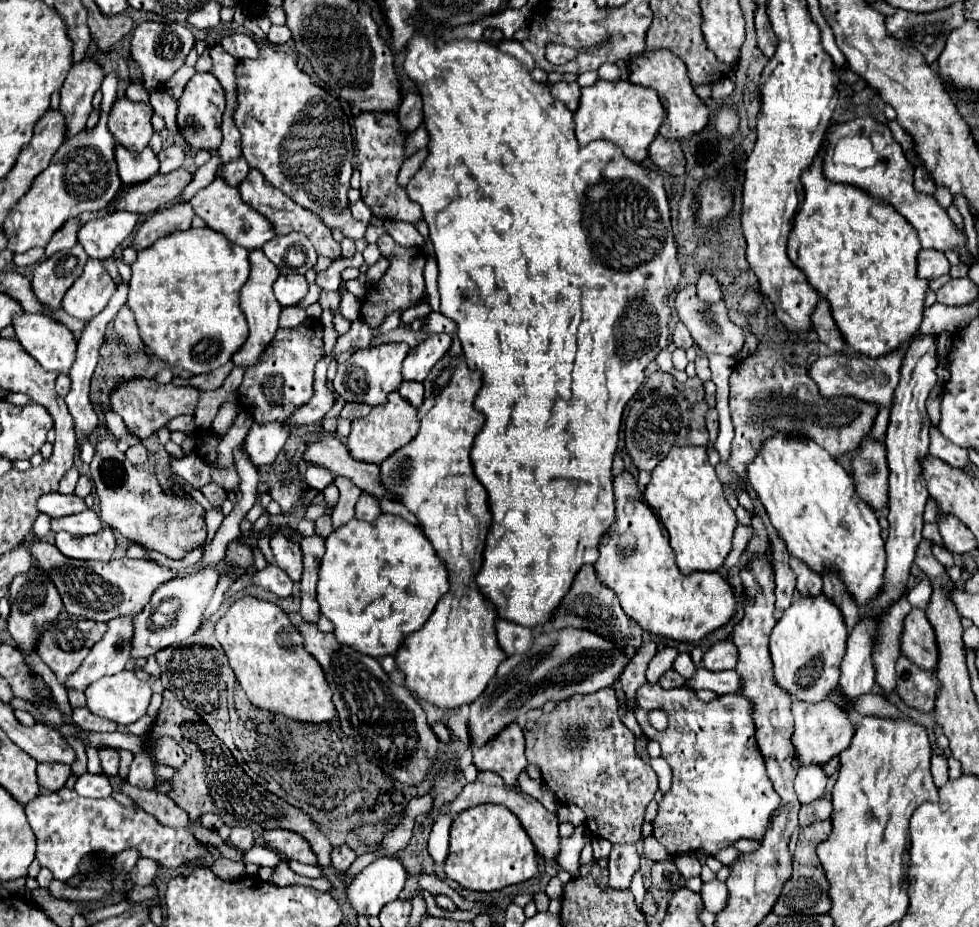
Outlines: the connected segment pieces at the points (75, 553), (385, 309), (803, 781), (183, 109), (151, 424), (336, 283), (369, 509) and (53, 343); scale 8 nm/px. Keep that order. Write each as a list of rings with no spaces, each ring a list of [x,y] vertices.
[[[104,528],[94,536],[72,536],[68,532],[58,532],[54,544],[68,558],[110,560],[116,546],[116,538],[110,528]]]
[[[382,234],[378,238],[378,248],[382,258],[386,258],[390,262],[386,274],[368,288],[368,296],[360,308],[362,320],[366,324],[370,324],[372,328],[380,326],[382,320],[390,314],[390,312],[398,312],[398,310],[406,310],[418,304],[418,300],[424,298],[426,294],[426,284],[424,284],[424,266],[426,266],[426,254],[422,252],[420,246],[400,246],[398,242],[394,242],[394,238],[390,234]]]
[[[822,764],[802,766],[798,770],[796,782],[794,782],[794,790],[796,790],[800,804],[808,804],[808,802],[820,798],[826,792],[826,784],[828,784],[828,776],[826,776]]]
[[[198,72],[190,78],[184,88],[184,94],[178,102],[178,126],[184,140],[198,150],[218,150],[222,142],[222,112],[224,112],[224,90],[220,82],[210,72]]]
[[[134,378],[126,384],[120,384],[112,394],[112,410],[122,416],[124,424],[138,438],[152,436],[160,426],[168,424],[172,418],[180,414],[194,414],[196,404],[202,396],[202,390],[194,386],[174,386],[174,384],[158,384],[148,378]]]
[[[356,252],[352,259],[340,258],[324,272],[318,272],[316,276],[316,284],[322,288],[322,290],[328,290],[328,292],[336,292],[342,284],[341,273],[348,267],[360,268],[364,263],[362,253]]]
[[[362,492],[362,496],[356,502],[356,518],[358,520],[366,520],[366,522],[372,522],[378,514],[380,514],[378,502],[370,494]]]
[[[22,314],[22,316],[14,316],[12,322],[14,330],[16,330],[16,340],[24,346],[24,350],[34,356],[42,368],[46,368],[48,372],[58,372],[58,374],[66,374],[74,360],[76,360],[76,338],[74,334],[60,322],[48,318],[46,314]]]

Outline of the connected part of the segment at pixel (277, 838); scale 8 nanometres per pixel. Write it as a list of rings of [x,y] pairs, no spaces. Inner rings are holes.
[[[266,830],[262,836],[264,844],[272,850],[280,852],[282,856],[302,862],[302,864],[318,864],[318,858],[314,856],[314,850],[310,848],[308,840],[298,836],[290,830]]]

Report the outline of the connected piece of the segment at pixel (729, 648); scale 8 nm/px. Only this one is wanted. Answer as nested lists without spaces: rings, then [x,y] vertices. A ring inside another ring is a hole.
[[[722,640],[716,642],[702,658],[704,668],[712,670],[712,672],[720,672],[720,670],[732,670],[738,662],[738,650],[734,646],[732,640]]]

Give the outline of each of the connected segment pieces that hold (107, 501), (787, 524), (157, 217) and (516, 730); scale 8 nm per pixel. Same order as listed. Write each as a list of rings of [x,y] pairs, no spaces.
[[[102,440],[96,444],[90,462],[90,478],[100,498],[100,518],[124,538],[140,542],[148,550],[158,550],[174,560],[184,558],[186,550],[204,542],[206,524],[196,522],[196,518],[202,516],[200,504],[186,506],[180,498],[168,496],[158,478],[146,470],[136,470],[126,454],[116,448],[114,440]]]
[[[778,432],[776,436],[778,438],[766,438],[762,450],[748,464],[750,486],[764,504],[772,526],[784,538],[790,556],[804,560],[812,570],[820,574],[824,570],[838,570],[858,606],[868,604],[882,586],[886,562],[884,540],[880,536],[880,524],[874,510],[858,498],[848,472],[830,454],[826,454],[822,446],[818,446],[814,440],[786,436],[784,432]]]
[[[176,202],[170,208],[158,210],[140,224],[132,246],[136,250],[144,250],[162,236],[168,236],[178,230],[188,230],[192,218],[194,218],[194,210],[188,202]]]
[[[512,722],[500,734],[496,734],[490,742],[478,746],[472,744],[474,766],[478,770],[490,770],[500,774],[508,786],[514,786],[518,774],[526,768],[524,756],[524,734],[522,728]]]

